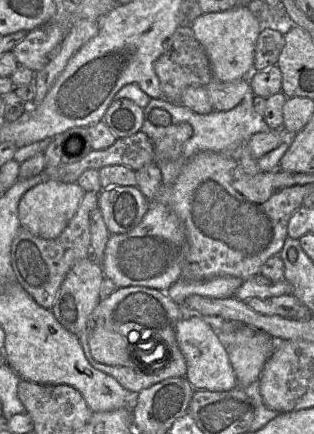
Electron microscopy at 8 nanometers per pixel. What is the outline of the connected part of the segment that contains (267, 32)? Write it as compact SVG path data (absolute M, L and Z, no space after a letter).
M263 26L256 42L253 71L263 71L276 64L283 45L283 28Z

